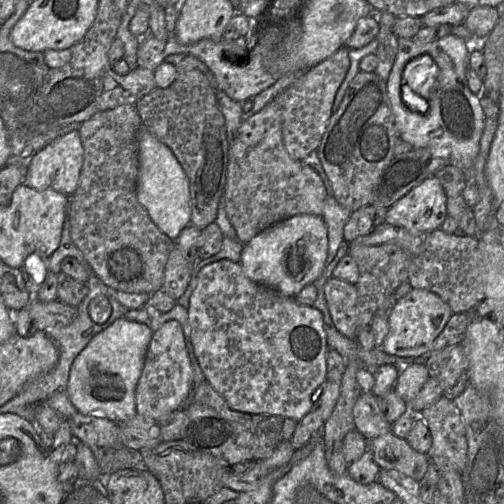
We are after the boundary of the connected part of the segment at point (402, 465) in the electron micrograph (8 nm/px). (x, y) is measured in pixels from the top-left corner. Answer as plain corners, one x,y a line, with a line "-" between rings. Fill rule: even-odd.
392,431
369,440
368,450
381,469
397,470
418,482
430,464
428,455
417,452
406,439
395,436

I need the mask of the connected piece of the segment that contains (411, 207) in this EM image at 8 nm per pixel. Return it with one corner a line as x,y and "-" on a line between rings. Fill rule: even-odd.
431,176
388,208
384,223
426,233
440,228
447,215
445,191
440,180

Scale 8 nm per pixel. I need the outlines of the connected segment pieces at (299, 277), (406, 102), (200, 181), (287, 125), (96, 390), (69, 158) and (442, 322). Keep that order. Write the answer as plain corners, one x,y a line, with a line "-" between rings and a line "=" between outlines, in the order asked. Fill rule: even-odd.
301,214
263,230
245,244
240,265
251,281
295,297
303,287
313,284
325,269
328,249
327,227
320,215
=
450,33
434,42
440,42
440,46
428,49
426,52
409,53
410,47
419,47
421,43
412,38
398,38
396,58
386,81
387,95
399,138
411,144
413,148
428,149
432,155
445,159
447,164
466,173
467,182
463,190
463,198
466,204
473,208
479,200
479,194
476,184
470,179
470,171
479,152
480,139
485,127
485,114
480,97
470,91
466,79
468,56
473,47
470,42
-
423,55
430,56
433,65
425,67
430,73
425,76
424,82
421,82
420,86
413,85
413,87
419,91
423,90
425,82
432,75
435,77
435,82
429,86
431,88
427,96
416,91
409,95
407,86
404,85
403,71
411,60
-
410,102
419,107
428,105
427,111
422,113
417,111
417,108
414,110
=
177,69
177,72
176,80
168,88
152,90
135,107
142,125
171,149
182,166
189,181
190,225
203,230
215,222
224,195
230,141
210,75
197,69
=
342,46
317,65
300,72
296,81
276,96
281,115
283,143
291,158
302,161
309,153
317,151
332,116
335,95
349,65
348,48
=
121,317
93,337
70,369
67,395
78,412
116,423
127,421
137,414
136,387
153,334
146,325
=
76,130
55,139
33,157
25,183
36,190
51,189
71,197
78,187
82,164
83,146
=
412,288
391,310
388,318
388,334
381,348
389,355
425,359
452,314
450,306
437,294
426,289

